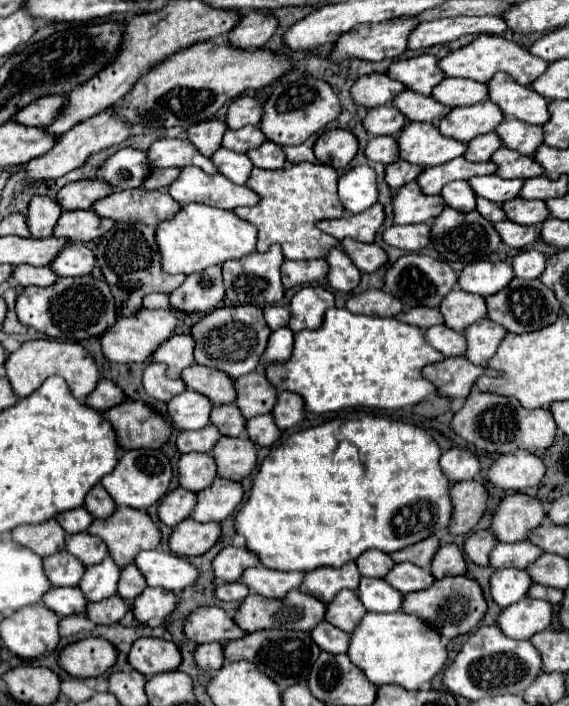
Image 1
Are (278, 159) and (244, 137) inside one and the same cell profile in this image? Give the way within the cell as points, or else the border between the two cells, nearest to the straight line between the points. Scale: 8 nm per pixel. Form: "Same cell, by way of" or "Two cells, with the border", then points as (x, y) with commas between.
Two cells, with the border (247, 153), (249, 150), (259, 147), (261, 146), (261, 144), (263, 144), (263, 142), (267, 141)

